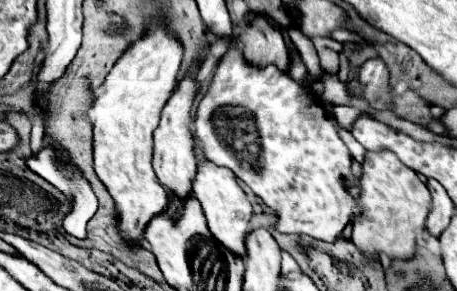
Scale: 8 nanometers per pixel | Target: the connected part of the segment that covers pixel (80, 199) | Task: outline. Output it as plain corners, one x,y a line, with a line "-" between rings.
54,142
54,144
48,144
48,146
40,148
40,150
38,150
36,154
32,154
30,158
26,158
26,166
28,166
28,170
32,170
34,174
38,174
38,176
44,178
46,182
50,182
56,190
60,190
60,192
66,196
66,200
70,202
72,210
64,216
62,228
64,228
66,234
84,240
84,238
86,238
86,224
88,224
88,220
90,220
90,218
96,214
96,210
98,210
98,198
96,198
96,194
94,194
90,182
84,178
84,172
72,162
70,154
68,154
62,146
58,146
58,144

